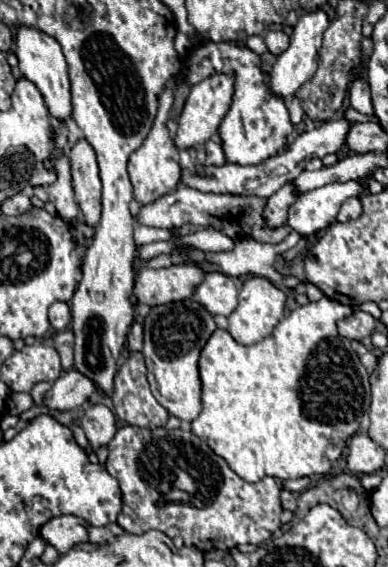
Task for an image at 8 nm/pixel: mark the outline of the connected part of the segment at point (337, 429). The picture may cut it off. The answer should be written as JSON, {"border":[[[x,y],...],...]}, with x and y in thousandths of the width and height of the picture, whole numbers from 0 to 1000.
{"border":[[[832,524],[817,534],[791,534],[781,541],[765,541],[760,549],[750,549],[740,559],[729,559],[719,566],[719,573],[709,577],[709,584],[688,598],[673,598],[668,605],[652,605],[652,608],[621,608],[621,605],[611,605],[590,591],[590,584],[554,580],[554,587],[544,591],[544,598],[534,598],[534,605],[528,605],[518,626],[513,626],[518,714],[523,714],[523,721],[518,721],[513,735],[492,746],[492,760],[503,767],[513,767],[513,774],[523,774],[564,806],[575,806],[590,817],[590,824],[616,841],[626,841],[631,848],[647,848],[647,852],[662,852],[662,848],[673,848],[688,838],[735,848],[735,845],[765,845],[765,841],[812,838],[812,834],[848,834],[858,815],[881,804],[894,774],[925,757],[925,728],[941,728],[941,704],[956,697],[946,651],[930,644],[930,637],[920,630],[920,654],[910,654],[910,616],[905,616],[905,601],[889,598],[889,594],[879,594],[869,587],[869,563],[884,563],[884,559],[894,559],[905,552],[910,552],[910,545],[899,538],[884,538],[874,531],[858,531],[858,527]]]}

